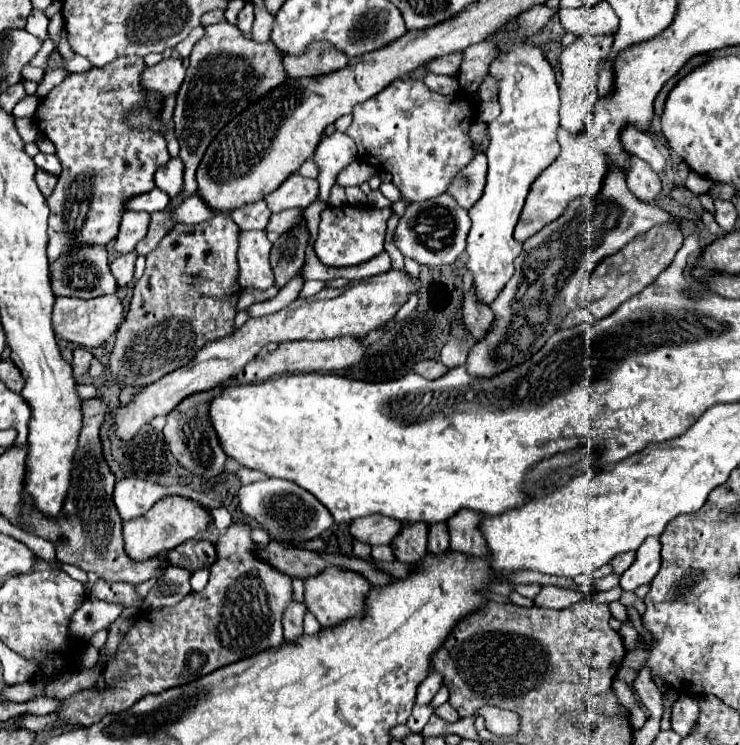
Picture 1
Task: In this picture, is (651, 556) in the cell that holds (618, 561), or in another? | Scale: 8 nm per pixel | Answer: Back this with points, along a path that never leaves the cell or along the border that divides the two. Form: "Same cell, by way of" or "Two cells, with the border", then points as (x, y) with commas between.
Two cells, with the border (619, 578), (631, 567), (631, 564), (635, 562), (637, 551)

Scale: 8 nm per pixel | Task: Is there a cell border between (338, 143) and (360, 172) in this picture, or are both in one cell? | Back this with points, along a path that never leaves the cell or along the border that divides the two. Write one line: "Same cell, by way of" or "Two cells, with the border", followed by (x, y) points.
Two cells, with the border (336, 182), (338, 175), (344, 169), (346, 169), (348, 165), (351, 165), (357, 158)

